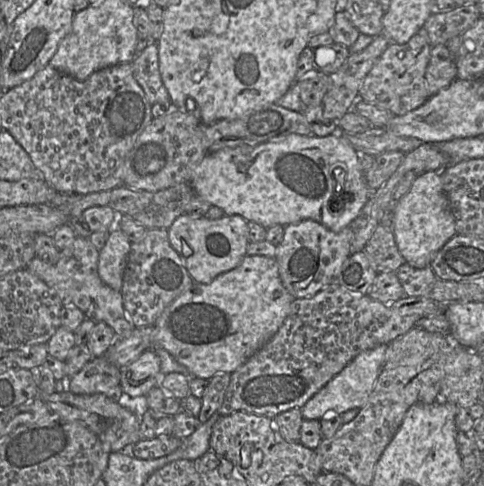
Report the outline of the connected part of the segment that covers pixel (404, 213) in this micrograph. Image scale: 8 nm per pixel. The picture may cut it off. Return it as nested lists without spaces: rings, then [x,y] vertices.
[[[428,171],[418,175],[409,191],[394,203],[392,231],[405,263],[415,268],[428,267],[435,253],[457,234],[455,219],[439,171]]]

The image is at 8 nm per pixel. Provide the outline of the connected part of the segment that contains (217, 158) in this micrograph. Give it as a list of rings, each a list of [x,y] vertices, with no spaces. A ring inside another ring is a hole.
[[[338,131],[331,135],[325,137],[318,137],[312,134],[307,136],[288,134],[285,136],[279,136],[273,138],[271,141],[262,142],[256,145],[239,144],[237,146],[224,147],[213,153],[208,153],[202,161],[196,166],[192,171],[191,178],[189,181],[195,195],[200,197],[202,200],[211,204],[211,206],[216,206],[221,208],[226,216],[240,215],[248,222],[255,222],[264,228],[268,229],[275,225],[281,225],[286,227],[291,224],[295,224],[302,220],[310,219],[316,221],[333,232],[339,232],[342,229],[350,226],[352,222],[358,217],[363,207],[366,205],[367,201],[371,196],[371,192],[367,186],[366,179],[363,173],[363,165],[360,161],[359,152],[350,144],[350,142],[345,138],[344,133]],[[336,167],[341,167],[345,170],[345,181],[342,186],[342,195],[337,194],[335,196],[335,184],[337,181],[334,178],[333,171]],[[349,195],[350,199],[343,201],[343,196]]]

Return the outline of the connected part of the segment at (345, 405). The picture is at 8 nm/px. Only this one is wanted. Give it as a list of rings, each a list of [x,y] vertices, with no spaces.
[[[387,345],[359,353],[339,374],[334,376],[320,391],[300,408],[304,420],[321,420],[329,413],[342,413],[362,408],[368,401],[374,384],[384,368]]]

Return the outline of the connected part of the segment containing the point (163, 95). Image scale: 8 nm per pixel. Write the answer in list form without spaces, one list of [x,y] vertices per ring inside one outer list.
[[[149,44],[133,61],[132,74],[137,83],[143,88],[150,104],[167,101],[170,95],[165,88],[159,71],[158,45]]]

